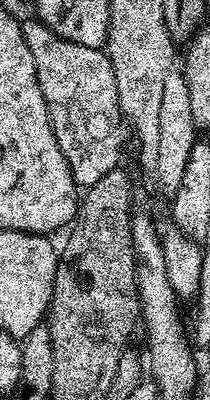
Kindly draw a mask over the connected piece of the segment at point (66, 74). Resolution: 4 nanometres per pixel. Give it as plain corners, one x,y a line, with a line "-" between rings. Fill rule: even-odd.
37,19
22,21
24,43
28,43
28,51
32,51
32,63
36,63
36,79
40,83
40,91
44,95
44,103
48,107
48,115
52,123
52,131
56,135
56,143
68,159
68,167
79,187
89,187
97,183
108,171
119,168
122,157
122,129
124,122
120,103
116,95
116,75
112,71
110,57
102,49
84,47
80,43
72,43
56,31

